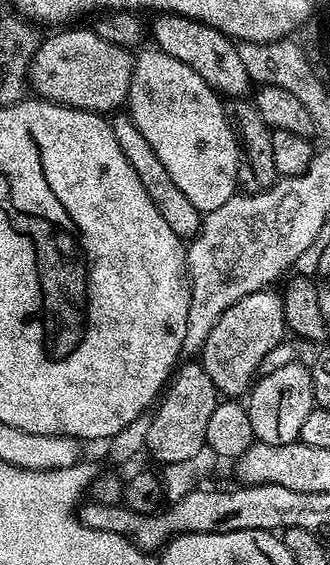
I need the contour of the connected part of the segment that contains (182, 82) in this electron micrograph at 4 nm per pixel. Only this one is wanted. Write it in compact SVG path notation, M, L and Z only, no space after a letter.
M144 49L135 56L132 65L132 80L128 90L128 101L126 104L127 114L138 125L142 132L142 137L150 141L154 153L158 153L158 161L162 161L162 166L166 173L170 173L170 178L174 180L174 185L186 193L186 197L201 213L207 213L226 205L232 195L237 194L238 184L238 161L240 160L240 150L236 144L234 133L230 129L228 119L224 116L224 103L221 96L216 94L216 90L190 65L182 65L178 57L170 57L159 49Z

